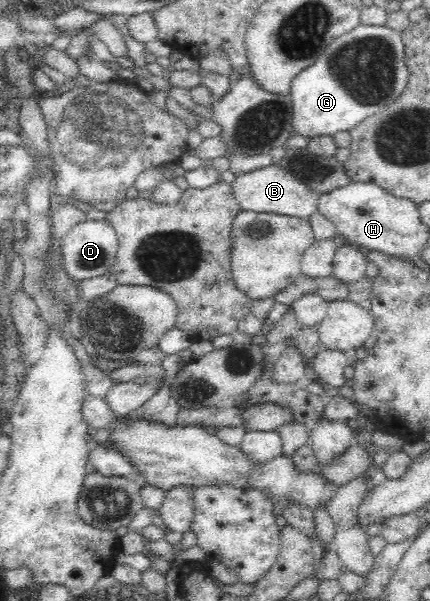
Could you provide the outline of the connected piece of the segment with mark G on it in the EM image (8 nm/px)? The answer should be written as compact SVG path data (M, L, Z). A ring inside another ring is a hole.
M363 25L336 37L312 65L303 69L290 87L292 99L294 131L307 140L319 135L332 136L334 133L348 131L360 124L366 117L377 113L385 105L393 103L405 89L410 73L405 62L405 46L402 34L386 25ZM343 67L351 67L351 75L343 77Z

